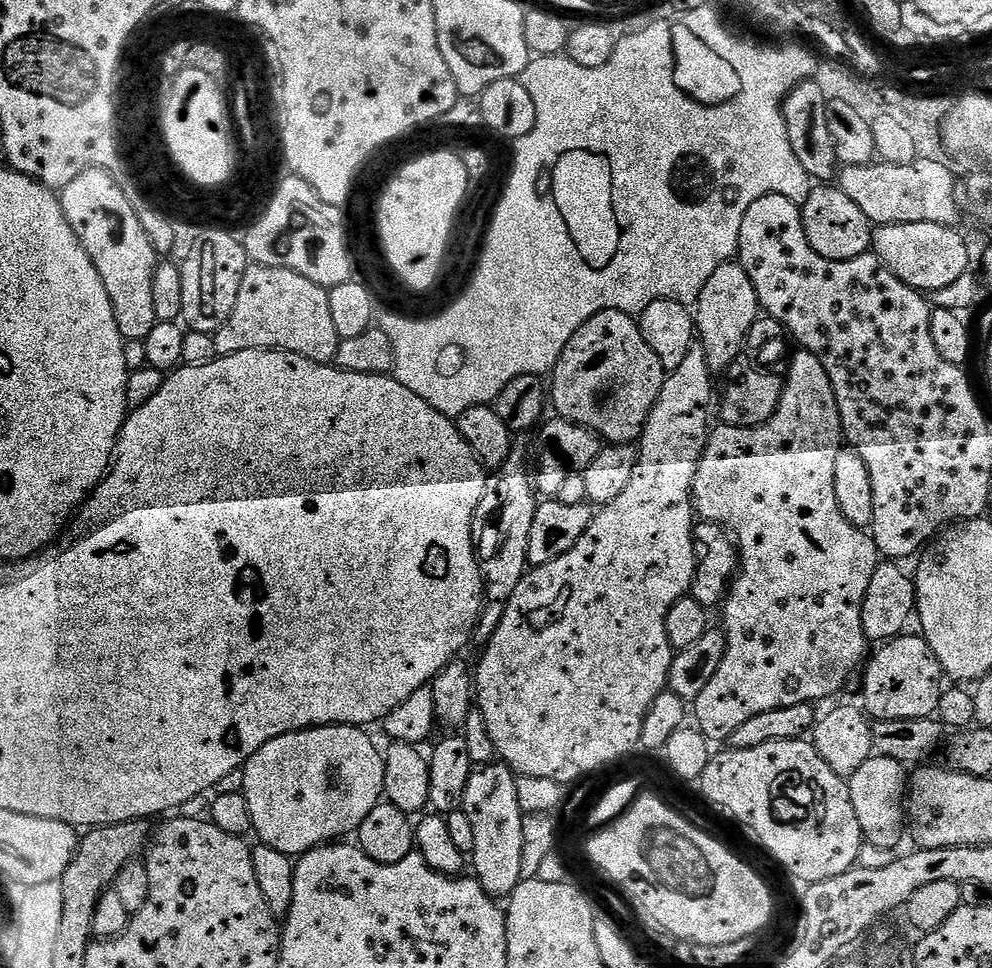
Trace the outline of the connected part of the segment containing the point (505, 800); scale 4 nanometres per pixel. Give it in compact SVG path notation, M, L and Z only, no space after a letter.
M485 765L473 771L463 795L461 809L473 827L474 850L470 864L474 878L489 896L506 898L520 884L522 870L522 816L515 773L507 765Z

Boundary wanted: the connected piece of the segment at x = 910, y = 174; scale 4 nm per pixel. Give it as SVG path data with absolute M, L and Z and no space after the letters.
M918 158L906 166L873 162L841 167L838 186L866 214L873 225L934 222L951 228L959 225L960 204L956 201L956 176L940 160Z

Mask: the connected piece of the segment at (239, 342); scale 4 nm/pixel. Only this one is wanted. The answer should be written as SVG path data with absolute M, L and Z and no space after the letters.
M252 264L244 271L242 286L238 286L238 302L234 302L230 318L226 318L214 335L217 357L267 348L293 352L319 364L332 364L341 342L330 315L328 289L310 282L310 278L302 278L294 270L267 268L261 264Z

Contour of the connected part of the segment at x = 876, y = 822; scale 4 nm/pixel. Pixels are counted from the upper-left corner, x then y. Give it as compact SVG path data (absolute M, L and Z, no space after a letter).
M872 755L853 776L847 777L850 802L854 802L854 814L858 814L858 826L865 841L873 848L895 850L900 839L906 836L906 797L910 783L905 765L894 758Z

